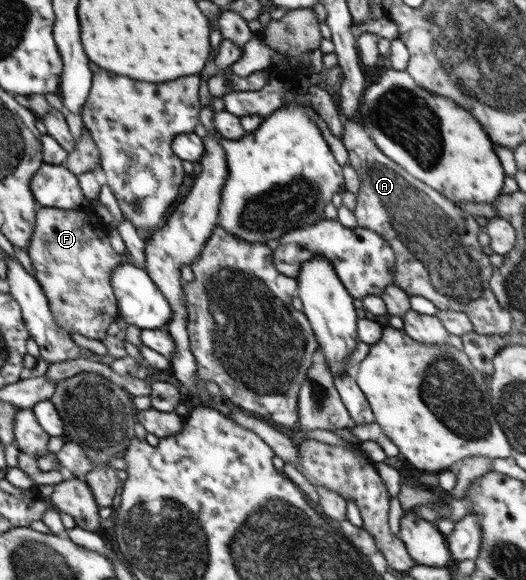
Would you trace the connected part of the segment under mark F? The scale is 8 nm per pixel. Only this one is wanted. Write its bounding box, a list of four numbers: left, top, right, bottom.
[28,206,121,341]

